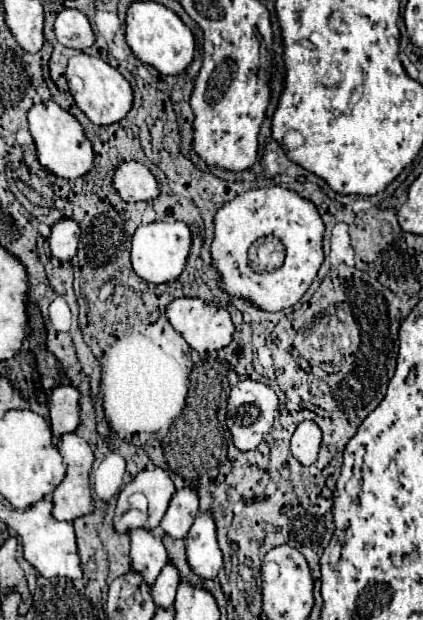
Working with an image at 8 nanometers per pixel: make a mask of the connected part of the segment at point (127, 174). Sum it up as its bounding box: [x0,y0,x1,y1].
[115,162,159,202]

